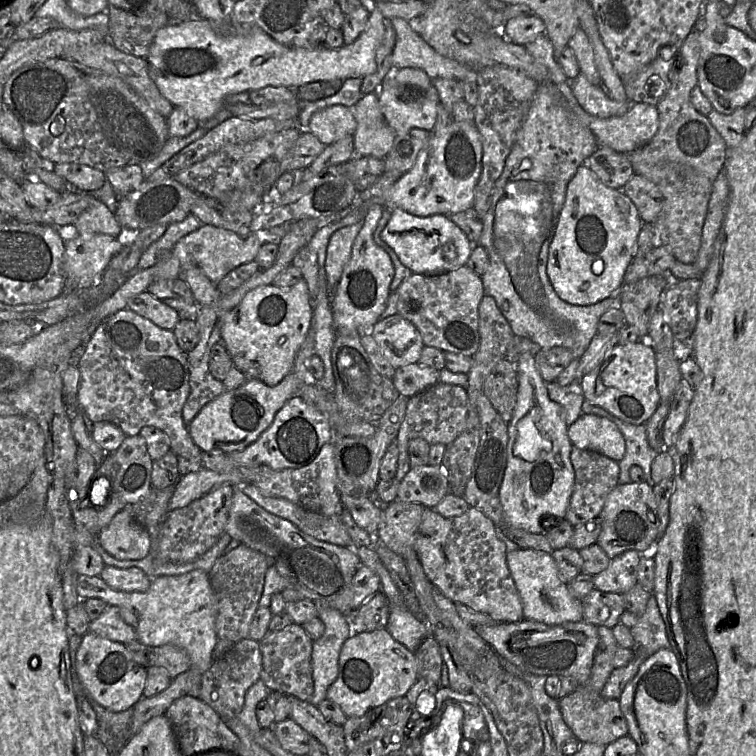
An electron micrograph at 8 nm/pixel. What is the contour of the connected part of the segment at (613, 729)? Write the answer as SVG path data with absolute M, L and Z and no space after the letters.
M579 686L562 699L558 699L559 711L563 721L582 743L608 745L617 739L628 736L628 725L617 699L606 699L601 693L586 686Z

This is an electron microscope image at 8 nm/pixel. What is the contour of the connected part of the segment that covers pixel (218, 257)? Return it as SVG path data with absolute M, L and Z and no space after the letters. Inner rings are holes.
M203 225L198 230L180 239L168 254L180 262L181 274L191 267L200 268L209 280L216 284L238 266L255 260L262 242L256 234L241 237L236 233L213 225Z

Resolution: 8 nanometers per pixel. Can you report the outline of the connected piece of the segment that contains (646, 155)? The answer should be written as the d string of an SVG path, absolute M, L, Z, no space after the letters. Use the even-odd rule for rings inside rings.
M699 31L690 32L678 49L677 64L671 73L671 86L658 103L659 129L654 137L643 147L625 153L635 174L652 181L661 191L664 204L658 219L653 223L658 241L683 264L693 264L701 245L703 224L708 210L713 184L724 167L727 146L724 139L711 124L708 117L699 113L691 103L690 95L698 84L698 61L700 57Z

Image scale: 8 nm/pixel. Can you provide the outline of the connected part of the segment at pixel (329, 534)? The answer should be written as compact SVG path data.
M242 485L241 489L260 507L290 521L303 533L320 541L353 548L353 541L340 515L324 516L306 511L285 498L266 496L254 485Z

